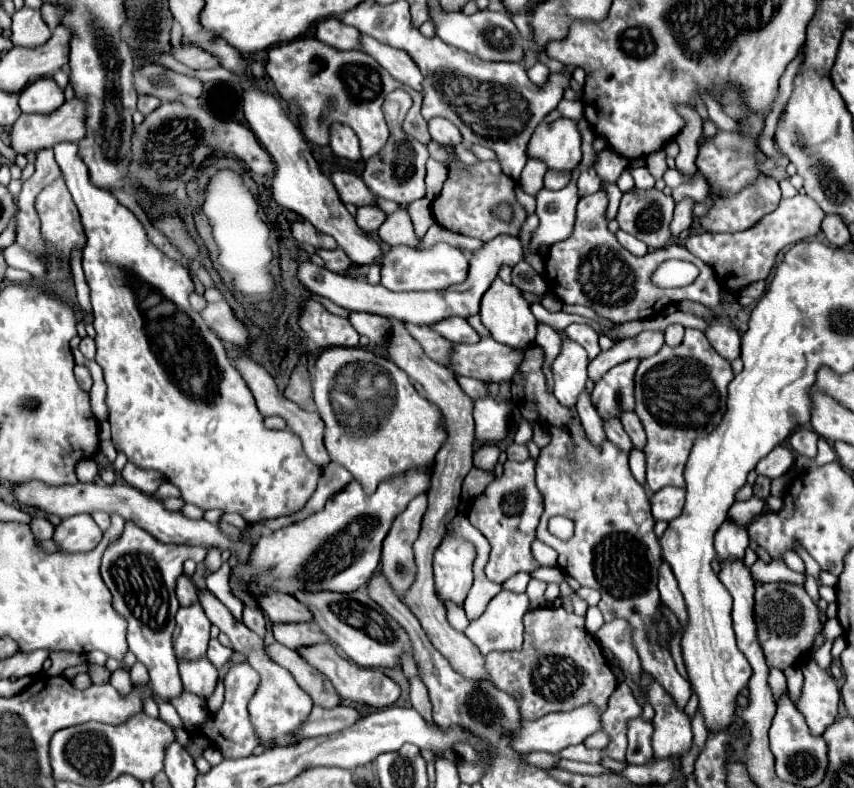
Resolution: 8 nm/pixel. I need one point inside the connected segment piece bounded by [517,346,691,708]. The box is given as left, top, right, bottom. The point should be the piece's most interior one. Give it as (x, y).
(614, 550)

